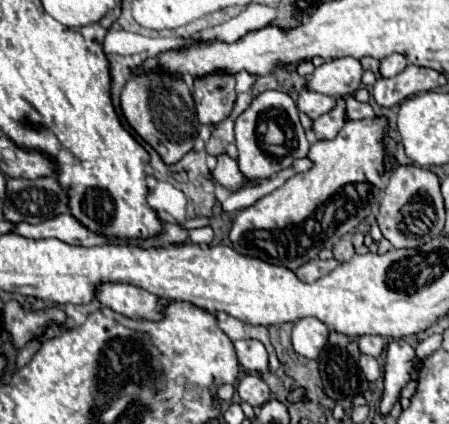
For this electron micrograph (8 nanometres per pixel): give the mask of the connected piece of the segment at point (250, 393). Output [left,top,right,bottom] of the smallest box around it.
[237,374,271,406]

